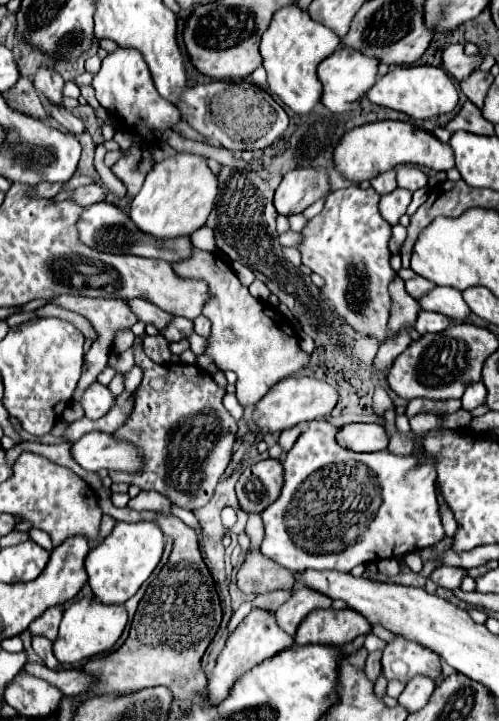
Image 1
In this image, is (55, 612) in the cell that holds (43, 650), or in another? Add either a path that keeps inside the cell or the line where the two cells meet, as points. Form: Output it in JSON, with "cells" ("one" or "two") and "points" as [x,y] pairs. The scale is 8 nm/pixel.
{"cells":"two","points":[[32,636],[43,636],[47,639],[50,639],[53,642]]}

